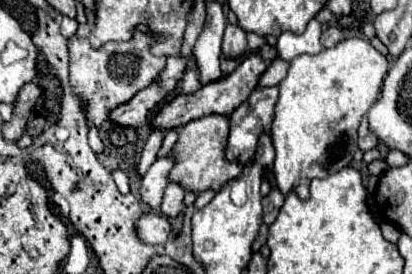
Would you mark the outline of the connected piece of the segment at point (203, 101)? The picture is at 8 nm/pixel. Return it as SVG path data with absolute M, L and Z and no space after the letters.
M263 44L259 50L255 52L249 52L247 58L231 72L227 74L225 78L217 80L217 82L211 82L211 84L205 84L201 86L197 92L193 94L177 94L171 102L167 102L151 120L151 126L153 130L171 130L171 128L179 128L183 124L187 124L189 120L195 120L195 118L201 118L201 116L207 116L207 114L223 114L223 116L229 116L237 106L241 106L249 94L255 90L261 74L265 72L265 68L273 62L273 58L277 56L277 50L275 46L269 46L269 44Z

